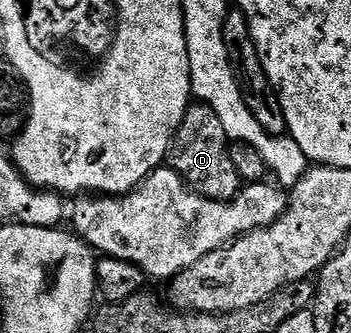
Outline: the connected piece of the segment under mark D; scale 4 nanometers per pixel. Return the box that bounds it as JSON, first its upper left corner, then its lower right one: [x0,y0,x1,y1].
[168,101,244,202]

